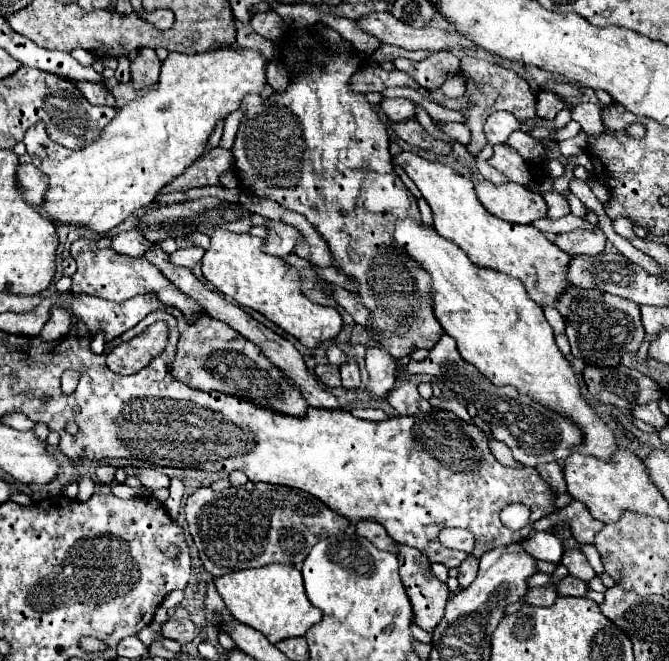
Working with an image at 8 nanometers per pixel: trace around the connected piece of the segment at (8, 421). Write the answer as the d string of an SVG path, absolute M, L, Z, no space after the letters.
M4 415L2 423L8 427L14 427L18 431L32 431L34 429L34 421L30 421L26 415Z

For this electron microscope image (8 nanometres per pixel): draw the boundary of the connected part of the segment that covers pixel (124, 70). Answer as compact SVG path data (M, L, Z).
M128 57L118 58L118 68L115 70L115 78L122 83L126 83L131 79L130 70L128 68Z

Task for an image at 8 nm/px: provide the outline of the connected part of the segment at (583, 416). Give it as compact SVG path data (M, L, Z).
M410 219L396 223L394 241L432 275L436 319L456 341L458 353L468 363L476 365L476 369L492 383L512 385L522 395L532 397L536 403L542 403L576 423L582 431L582 443L572 451L606 461L614 457L618 449L614 431L582 397L578 377L568 359L556 347L554 331L548 325L542 307L528 297L520 279L476 267L458 245L452 245L434 229Z

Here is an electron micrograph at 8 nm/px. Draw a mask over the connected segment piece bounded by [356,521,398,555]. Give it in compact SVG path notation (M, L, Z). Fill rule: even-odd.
M360 521L360 523L356 523L356 533L360 533L362 537L366 537L368 541L372 541L378 549L384 549L384 551L390 551L390 553L398 555L396 543L390 539L390 535L386 535L386 529L380 527L380 523Z

